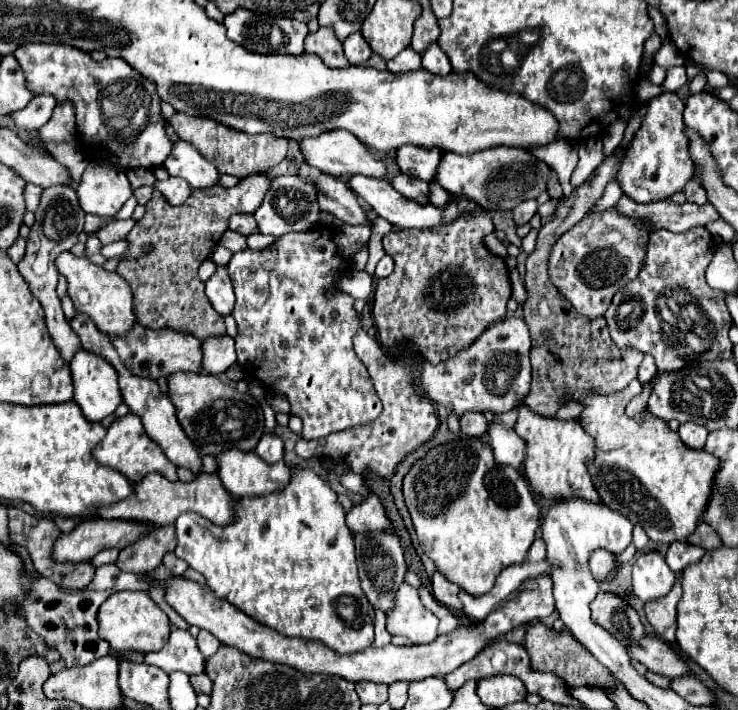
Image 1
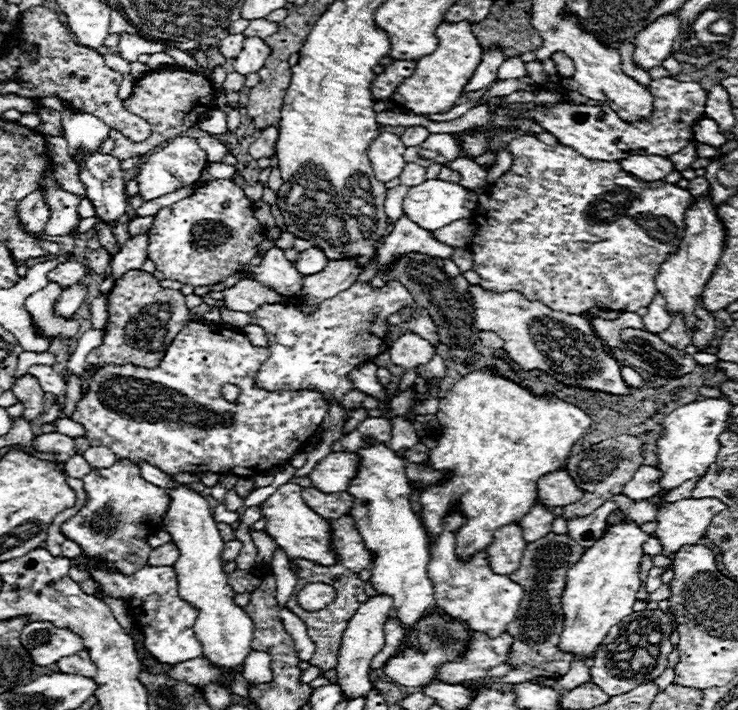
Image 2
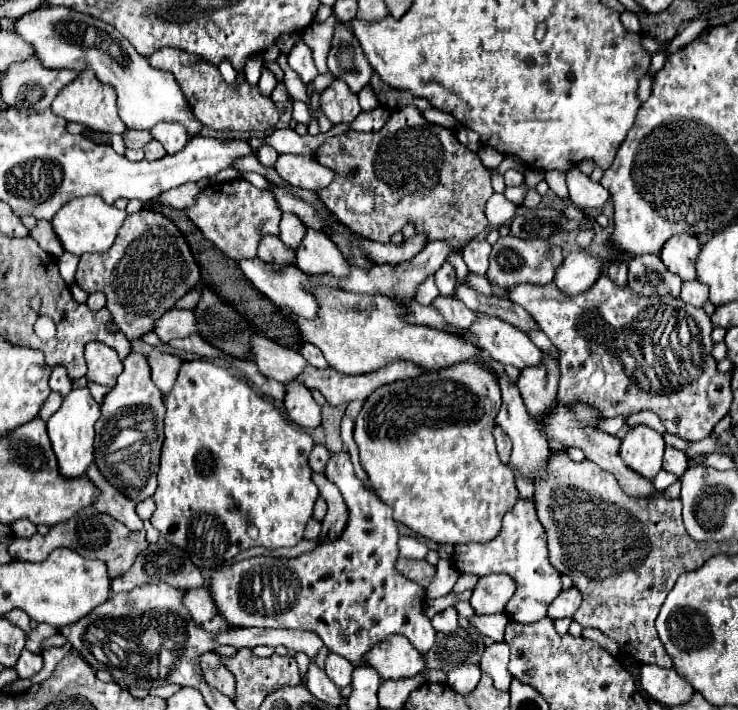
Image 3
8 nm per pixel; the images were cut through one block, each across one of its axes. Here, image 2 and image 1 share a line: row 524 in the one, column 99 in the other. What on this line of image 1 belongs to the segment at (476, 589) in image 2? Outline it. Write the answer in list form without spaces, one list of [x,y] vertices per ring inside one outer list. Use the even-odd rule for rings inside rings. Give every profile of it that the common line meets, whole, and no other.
[[[128,414],[124,418],[116,418],[108,426],[108,432],[106,432],[104,440],[100,444],[96,444],[96,448],[92,450],[92,454],[94,454],[94,458],[100,464],[106,464],[106,466],[122,472],[132,484],[138,484],[148,472],[158,472],[164,478],[168,478],[170,482],[176,482],[178,480],[176,466],[166,458],[166,454],[162,452],[162,448],[146,436],[140,418],[138,416],[132,416],[132,414]]]

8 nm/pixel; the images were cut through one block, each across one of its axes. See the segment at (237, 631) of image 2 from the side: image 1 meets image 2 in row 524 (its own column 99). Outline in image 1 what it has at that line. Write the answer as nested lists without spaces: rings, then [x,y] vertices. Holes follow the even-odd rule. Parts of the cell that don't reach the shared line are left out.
[[[100,160],[88,164],[76,186],[76,196],[86,214],[112,218],[132,196],[132,188],[120,166]]]

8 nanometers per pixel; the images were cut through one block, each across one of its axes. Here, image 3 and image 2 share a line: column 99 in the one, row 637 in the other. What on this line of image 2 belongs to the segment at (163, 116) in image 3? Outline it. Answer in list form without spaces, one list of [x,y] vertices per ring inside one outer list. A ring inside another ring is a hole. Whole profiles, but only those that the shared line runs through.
[[[30,622],[20,632],[20,642],[38,666],[50,666],[60,658],[84,650],[80,636],[70,630],[60,630],[50,622]]]

